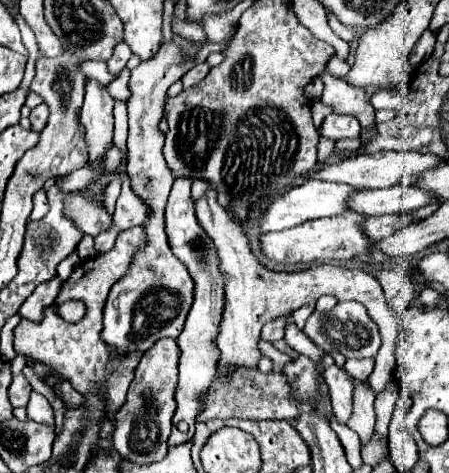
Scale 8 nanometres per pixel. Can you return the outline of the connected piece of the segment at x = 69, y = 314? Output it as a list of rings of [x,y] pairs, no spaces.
[[[73,299],[73,301],[67,301],[67,303],[59,305],[59,315],[61,315],[65,321],[77,323],[77,321],[81,321],[83,315],[85,315],[85,303],[75,301],[75,299]]]

